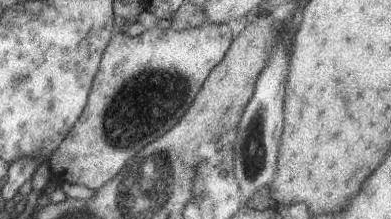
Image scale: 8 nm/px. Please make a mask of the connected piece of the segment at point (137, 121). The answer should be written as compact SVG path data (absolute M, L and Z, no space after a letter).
M205 23L186 30L162 30L156 26L138 36L115 32L102 55L83 113L48 161L53 167L53 177L58 183L68 181L95 191L113 179L139 149L159 139L185 115L202 83L225 57L232 41L229 24Z

